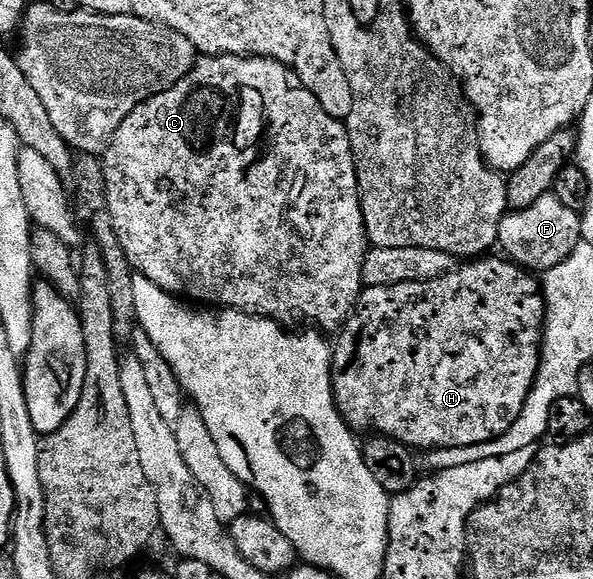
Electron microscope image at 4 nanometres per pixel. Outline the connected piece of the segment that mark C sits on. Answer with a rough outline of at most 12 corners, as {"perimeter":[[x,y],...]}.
{"perimeter":[[277,59],[118,125],[106,216],[200,305],[336,329],[348,129]]}

